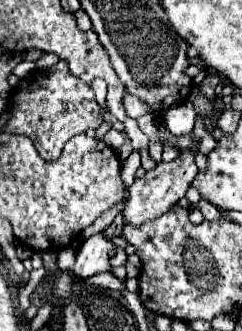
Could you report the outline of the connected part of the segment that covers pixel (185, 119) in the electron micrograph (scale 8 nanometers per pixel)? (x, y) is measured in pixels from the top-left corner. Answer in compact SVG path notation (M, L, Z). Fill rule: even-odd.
M190 101L172 105L172 107L166 109L166 113L162 117L162 123L176 137L190 135L192 129L194 129L194 123L196 123L196 111L194 111Z

